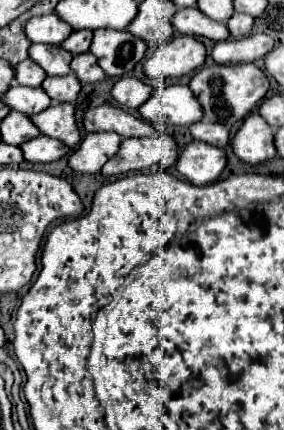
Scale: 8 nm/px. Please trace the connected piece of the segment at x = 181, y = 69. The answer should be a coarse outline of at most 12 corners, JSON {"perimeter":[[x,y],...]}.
{"perimeter":[[176,36],[144,62],[148,78],[180,78],[200,68],[206,48]]}

